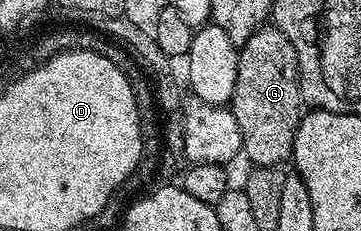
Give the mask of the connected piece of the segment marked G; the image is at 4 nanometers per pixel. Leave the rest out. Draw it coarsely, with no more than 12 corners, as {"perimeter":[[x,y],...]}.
{"perimeter":[[273,24],[238,47],[229,108],[255,166],[292,157],[299,61]]}

